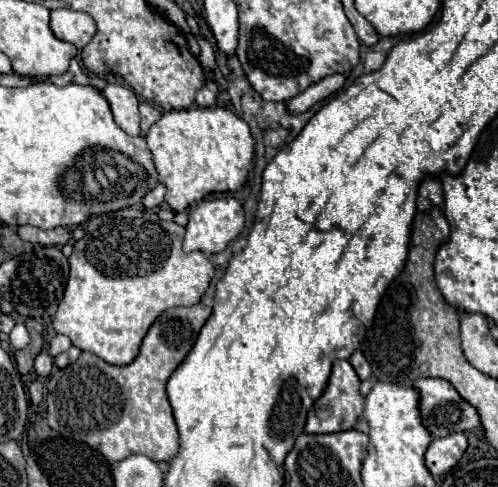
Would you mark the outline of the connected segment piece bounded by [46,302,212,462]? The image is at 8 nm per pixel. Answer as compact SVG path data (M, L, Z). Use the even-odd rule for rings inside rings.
M198 302L194 306L178 306L162 312L150 330L146 332L140 354L134 358L134 362L124 366L112 366L104 362L102 358L94 356L92 352L82 352L76 362L66 366L64 370L56 368L52 376L46 382L46 420L52 430L62 434L64 438L86 442L88 446L102 452L102 456L108 462L120 462L132 454L146 454L148 458L156 462L170 462L178 452L178 430L172 418L172 408L166 398L166 382L170 374L180 366L180 362L186 358L186 354L192 350L200 328L212 314L212 308L204 302Z

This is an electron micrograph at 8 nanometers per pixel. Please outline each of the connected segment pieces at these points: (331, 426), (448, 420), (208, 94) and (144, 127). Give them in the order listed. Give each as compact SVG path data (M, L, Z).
M348 360L336 362L332 368L330 382L326 386L326 392L316 400L316 404L308 412L308 422L304 430L308 434L332 434L332 432L354 428L358 416L364 412L364 398L360 396L358 388L360 388L360 378L356 376L352 364Z
M420 378L414 380L414 386L420 392L424 426L434 438L448 436L452 432L468 432L482 426L478 410L468 404L448 380Z
M206 82L204 88L200 88L198 94L196 94L196 104L200 108L208 108L208 106L214 106L216 98L218 98L218 84L216 82Z
M142 102L140 104L140 130L142 130L142 136L146 136L148 134L148 130L150 130L150 126L156 122L156 120L160 120L160 116L162 116L162 112L156 108L156 106L152 106L152 104L148 104L148 102Z

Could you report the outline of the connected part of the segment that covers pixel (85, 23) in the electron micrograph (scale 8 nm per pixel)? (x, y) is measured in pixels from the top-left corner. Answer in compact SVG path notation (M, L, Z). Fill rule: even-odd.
M60 8L60 10L52 10L50 30L54 32L56 38L70 42L76 48L84 48L90 42L90 38L96 34L96 24L84 12Z

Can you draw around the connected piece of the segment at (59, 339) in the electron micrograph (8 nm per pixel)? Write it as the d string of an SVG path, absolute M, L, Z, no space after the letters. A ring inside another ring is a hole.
M56 334L50 342L50 356L58 356L60 352L66 352L68 348L72 346L72 340L68 336L62 336L62 334Z

